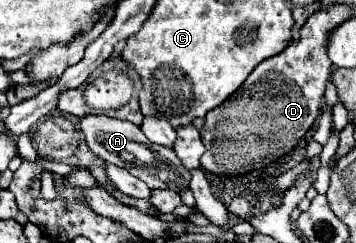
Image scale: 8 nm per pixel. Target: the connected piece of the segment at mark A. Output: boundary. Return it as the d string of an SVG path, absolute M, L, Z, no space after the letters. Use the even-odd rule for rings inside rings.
M86 114L80 118L80 130L84 134L84 140L88 144L88 148L98 156L104 158L106 162L116 162L116 166L126 168L132 176L140 178L142 182L146 182L150 188L170 188L170 190L182 190L188 188L190 182L190 172L182 166L182 162L178 160L178 156L174 154L174 150L152 144L140 130L140 126L128 122L128 120L118 120L118 118L110 118L104 114ZM146 148L152 150L152 158L148 156Z

